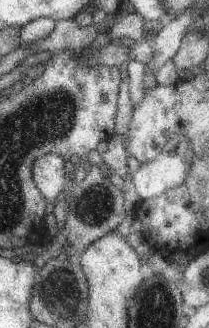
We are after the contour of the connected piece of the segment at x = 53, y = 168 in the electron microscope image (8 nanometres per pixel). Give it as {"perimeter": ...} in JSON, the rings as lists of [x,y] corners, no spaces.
{"perimeter":[[[44,154],[34,160],[32,164],[32,180],[40,194],[48,200],[54,202],[58,194],[62,194],[62,186],[70,180],[70,170],[68,170],[68,160],[56,154]]]}

